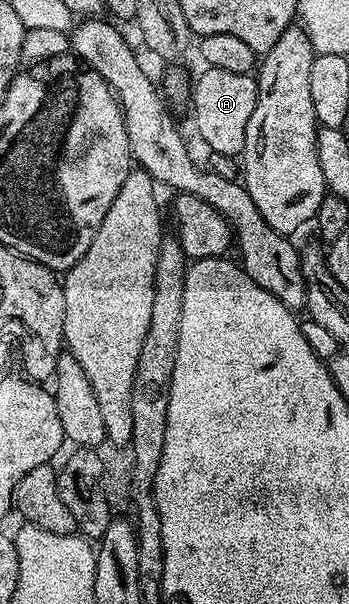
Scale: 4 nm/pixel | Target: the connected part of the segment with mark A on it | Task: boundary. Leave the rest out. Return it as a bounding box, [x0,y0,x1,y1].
[190,67,258,157]

